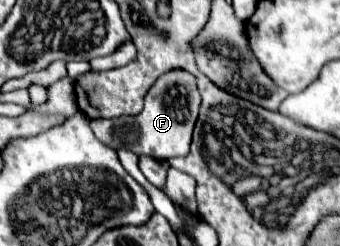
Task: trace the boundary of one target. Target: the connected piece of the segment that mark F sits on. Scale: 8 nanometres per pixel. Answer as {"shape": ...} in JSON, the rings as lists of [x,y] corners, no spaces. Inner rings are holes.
{"shape":[[[172,70],[155,82],[144,99],[143,110],[138,116],[120,116],[120,118],[96,118],[90,122],[94,136],[110,146],[112,150],[132,150],[134,154],[152,156],[156,160],[170,160],[176,154],[186,156],[190,150],[192,128],[198,116],[200,94],[196,90],[192,74],[184,70]],[[182,86],[182,90],[180,90]],[[184,94],[184,96],[182,96]]]}

